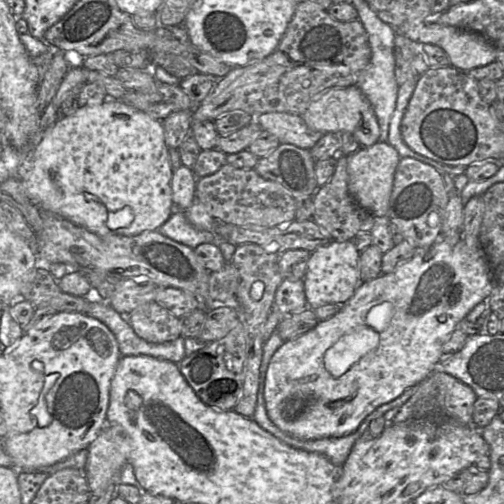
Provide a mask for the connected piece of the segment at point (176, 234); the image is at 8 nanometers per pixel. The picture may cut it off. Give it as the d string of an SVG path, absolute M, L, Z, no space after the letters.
M174 211L158 231L162 235L193 249L202 243L217 242L213 232L194 227L187 220L183 211Z

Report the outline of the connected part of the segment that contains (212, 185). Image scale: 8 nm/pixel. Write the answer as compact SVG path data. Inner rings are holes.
M228 163L216 173L197 180L195 201L201 202L206 211L217 221L241 227L273 228L295 220L296 201L285 188L263 178L255 169L237 168Z

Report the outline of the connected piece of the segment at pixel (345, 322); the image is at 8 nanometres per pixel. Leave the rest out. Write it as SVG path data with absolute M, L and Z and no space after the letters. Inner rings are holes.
M438 235L438 239L435 243L425 249L417 250L417 253L412 259L400 265L393 272L380 274L377 278L367 282L360 282L354 295L341 306L340 310L334 316L326 320L318 321L317 325L305 334L300 335L295 339L283 342L283 344L273 354L265 377L264 400L269 418L282 431L300 439L342 437L355 432L362 421L377 407L399 397L408 388L418 385L438 368L442 347L449 340L452 332L458 328L458 323L467 316L474 306L488 299L495 285L496 281L493 277L489 261L481 243L479 243L477 247L468 247L465 241L460 239L457 243L451 245L443 241L443 239L439 239ZM365 326L369 326L371 329L379 333L378 345L364 355L342 376L334 377L326 370L324 365L324 355L326 351L343 335L353 332L357 327Z

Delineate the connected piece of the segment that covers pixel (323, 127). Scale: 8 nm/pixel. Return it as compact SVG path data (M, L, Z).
M356 85L327 90L311 102L302 117L310 129L323 134L351 133L361 147L370 147L379 140L380 126L377 117L371 104Z

